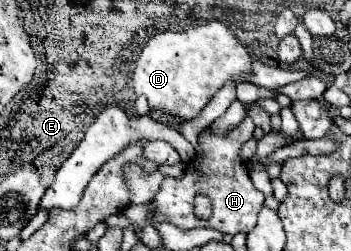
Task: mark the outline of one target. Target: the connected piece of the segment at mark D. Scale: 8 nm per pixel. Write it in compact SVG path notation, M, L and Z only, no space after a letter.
M219 20L187 30L163 30L143 46L133 72L133 92L145 96L151 108L167 110L183 120L193 120L227 82L251 74L253 54Z

